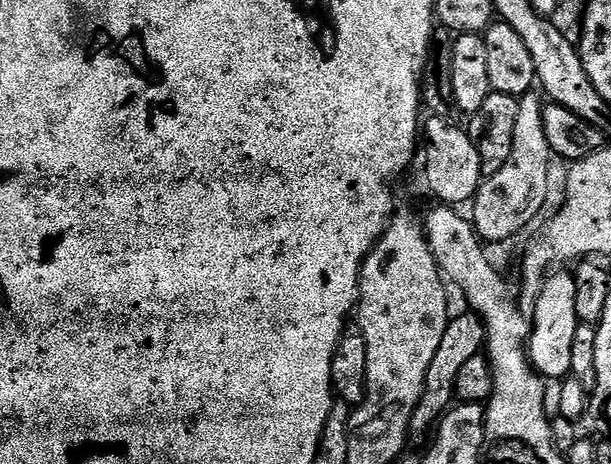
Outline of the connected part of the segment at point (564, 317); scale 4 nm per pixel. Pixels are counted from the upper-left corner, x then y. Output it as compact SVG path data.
M571 272L547 276L542 291L536 296L532 330L528 340L529 361L545 378L550 377L560 381L571 374L574 336L580 324L577 319L575 300L575 278Z

